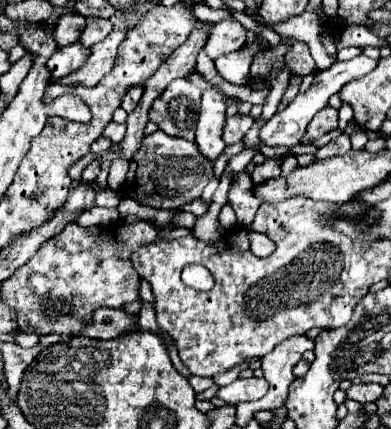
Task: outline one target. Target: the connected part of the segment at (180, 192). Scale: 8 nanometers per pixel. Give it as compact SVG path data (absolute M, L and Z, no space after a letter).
M159 129L153 135L143 137L143 145L139 153L133 157L133 169L127 173L127 183L131 187L139 187L145 191L145 195L131 195L143 205L159 209L177 209L201 197L205 185L215 177L213 167L215 163L205 159L197 151L195 141L169 137Z

